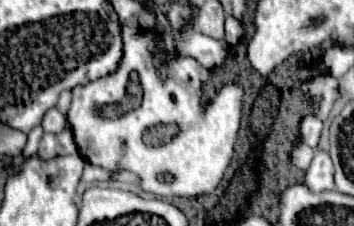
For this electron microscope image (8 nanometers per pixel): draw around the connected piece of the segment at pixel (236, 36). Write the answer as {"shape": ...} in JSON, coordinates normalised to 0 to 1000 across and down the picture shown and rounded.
{"shape":[[[644,71],[638,80],[638,186],[644,195],[672,195],[684,150],[689,150],[689,124],[678,115],[678,97],[661,71]]]}

